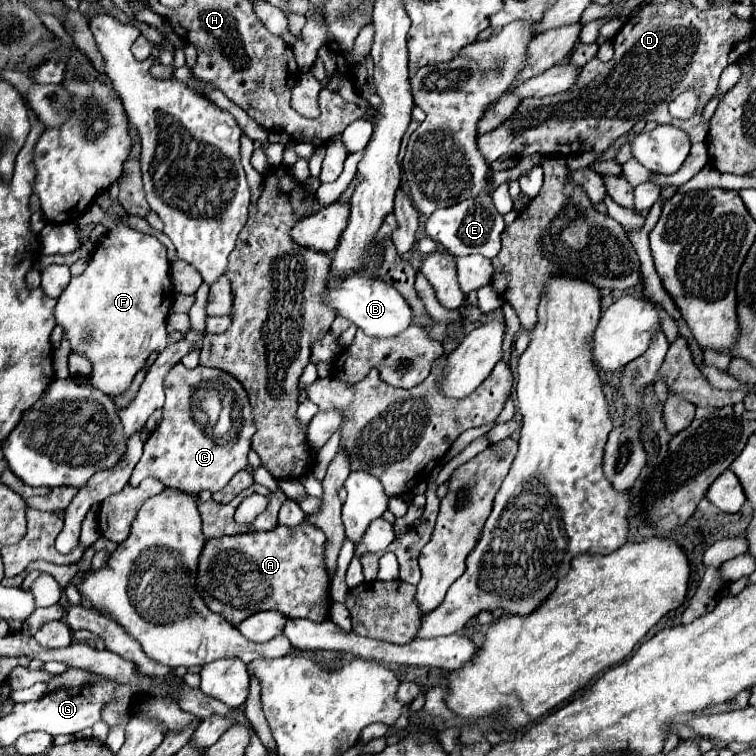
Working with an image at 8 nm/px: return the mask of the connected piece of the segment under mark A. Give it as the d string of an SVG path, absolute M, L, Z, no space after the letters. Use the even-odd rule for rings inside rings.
M306 523L208 539L198 559L196 589L206 607L234 627L264 609L278 609L288 619L326 621L332 603L324 543L324 533Z

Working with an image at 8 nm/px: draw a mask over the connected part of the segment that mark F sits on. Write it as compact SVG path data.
M114 221L114 227L98 243L86 271L72 277L70 285L62 291L56 305L56 323L64 327L64 333L72 345L72 351L82 351L92 359L90 385L98 387L110 397L124 393L132 377L142 369L152 351L162 351L168 345L166 315L172 305L174 291L170 283L170 261L166 257L166 247L154 237L144 235L122 221Z

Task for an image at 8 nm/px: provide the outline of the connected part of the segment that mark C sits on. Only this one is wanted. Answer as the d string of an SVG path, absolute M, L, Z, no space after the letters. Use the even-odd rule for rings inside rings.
M182 363L174 365L168 371L164 379L164 391L166 391L166 403L162 407L164 411L162 421L151 433L150 439L144 443L144 455L130 477L130 485L138 485L146 477L156 477L162 483L166 483L166 487L182 489L188 493L200 493L202 489L210 489L212 493L220 491L238 471L248 467L246 455L250 451L250 441L252 435L256 433L256 425L252 419L252 407L248 403L246 391L232 375L224 371L202 365L198 365L196 369L186 369ZM208 381L220 381L222 383L220 387L232 393L230 429L220 437L206 431L194 417L196 393Z

